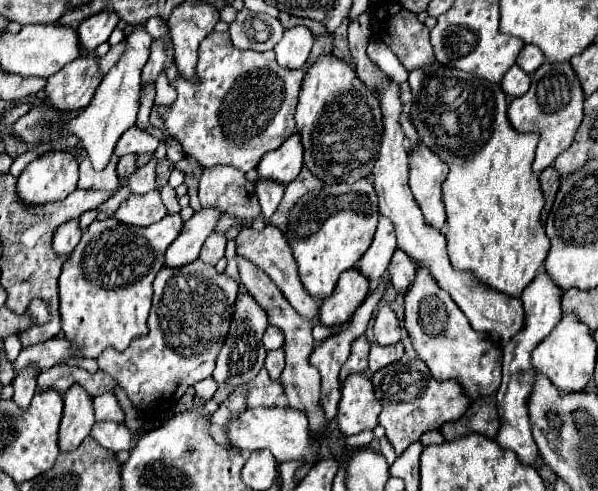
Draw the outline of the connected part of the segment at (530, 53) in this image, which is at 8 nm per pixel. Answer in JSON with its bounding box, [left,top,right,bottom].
[516,44,544,74]

